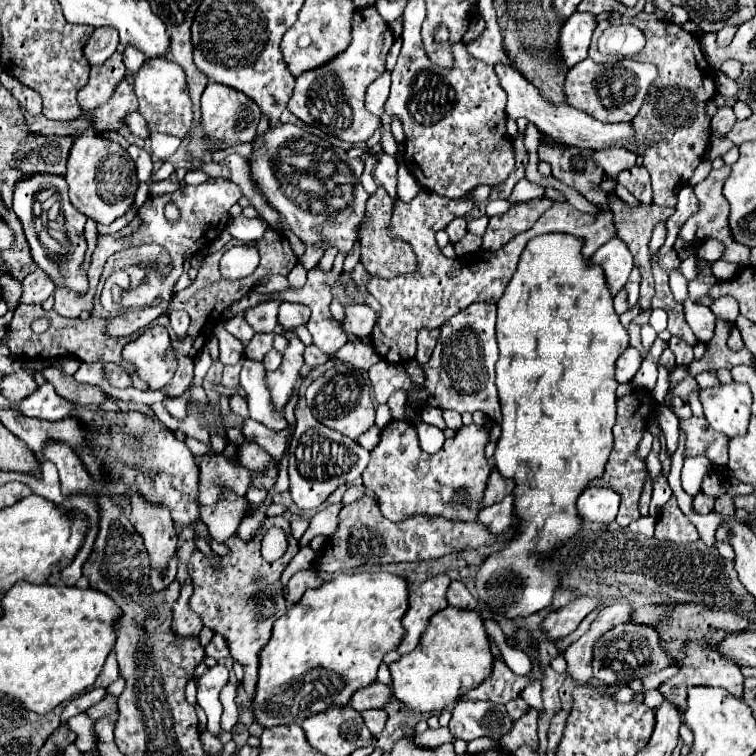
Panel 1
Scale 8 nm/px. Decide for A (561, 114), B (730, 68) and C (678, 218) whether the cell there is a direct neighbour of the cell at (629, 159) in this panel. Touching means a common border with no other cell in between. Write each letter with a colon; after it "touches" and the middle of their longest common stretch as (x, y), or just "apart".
A: touches (609, 147)
B: apart
C: apart

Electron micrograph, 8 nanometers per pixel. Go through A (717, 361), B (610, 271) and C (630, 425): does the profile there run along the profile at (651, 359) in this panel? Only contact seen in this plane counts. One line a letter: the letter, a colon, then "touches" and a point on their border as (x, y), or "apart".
A: apart
B: apart
C: touches (642, 390)

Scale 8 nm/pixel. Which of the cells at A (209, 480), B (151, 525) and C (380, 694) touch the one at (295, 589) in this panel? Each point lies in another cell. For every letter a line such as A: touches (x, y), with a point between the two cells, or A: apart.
A: apart
B: apart
C: apart

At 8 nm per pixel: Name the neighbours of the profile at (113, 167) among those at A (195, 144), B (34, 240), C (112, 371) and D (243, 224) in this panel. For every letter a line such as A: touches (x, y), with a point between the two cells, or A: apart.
A: apart
B: touches (70, 199)
C: apart
D: apart

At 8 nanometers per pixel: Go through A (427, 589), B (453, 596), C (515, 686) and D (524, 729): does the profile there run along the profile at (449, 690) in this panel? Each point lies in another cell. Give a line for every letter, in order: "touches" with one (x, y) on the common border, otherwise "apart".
A: touches (425, 629)
B: touches (461, 609)
C: touches (481, 682)
D: apart

